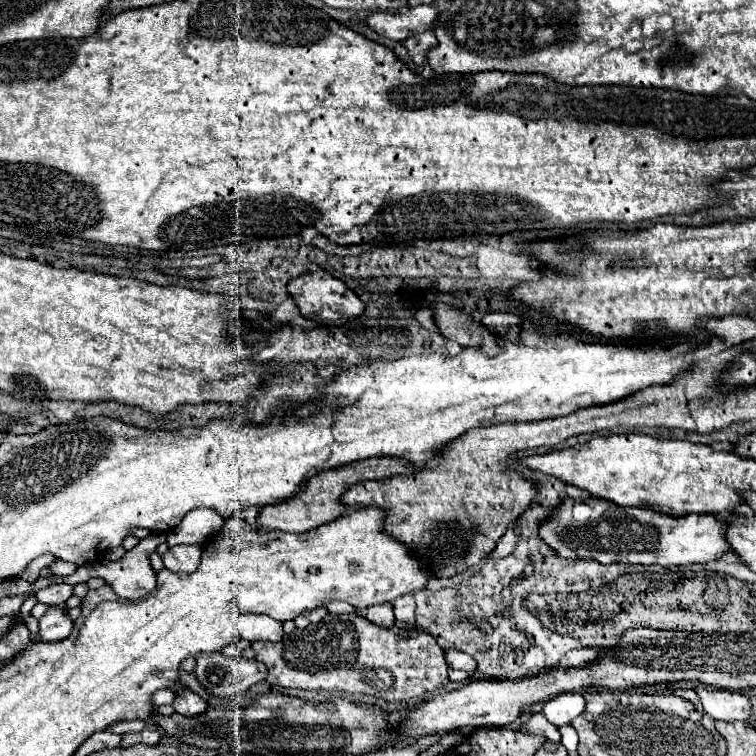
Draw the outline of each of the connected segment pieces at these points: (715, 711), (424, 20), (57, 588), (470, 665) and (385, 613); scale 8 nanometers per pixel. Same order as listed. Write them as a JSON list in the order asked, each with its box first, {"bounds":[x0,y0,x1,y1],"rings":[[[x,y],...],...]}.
[{"bounds":[693,686,751,720],"rings":[[[697,686],[693,688],[703,704],[703,710],[713,718],[713,720],[747,720],[751,714],[751,700],[743,694],[729,692],[729,690],[715,690],[715,688],[705,688]]]},{"bounds":[367,6,437,40],"rings":[[[415,6],[407,8],[405,12],[375,12],[367,18],[367,24],[381,36],[391,40],[405,40],[409,36],[421,34],[425,30],[433,30],[437,16],[437,6]]]},{"bounds":[41,584,73,606],"rings":[[[51,584],[47,588],[43,588],[41,592],[41,602],[47,606],[59,606],[65,604],[65,600],[73,594],[73,586],[71,584]]]},{"bounds":[445,650,475,672],"rings":[[[445,650],[445,658],[447,658],[447,664],[455,670],[475,672],[475,660],[461,650]]]},{"bounds":[365,604,395,628],"rings":[[[377,604],[377,606],[373,606],[373,608],[367,608],[367,610],[365,610],[365,618],[371,620],[371,622],[375,622],[377,626],[389,628],[389,626],[393,626],[393,622],[395,622],[393,606],[391,606],[391,604]]]}]

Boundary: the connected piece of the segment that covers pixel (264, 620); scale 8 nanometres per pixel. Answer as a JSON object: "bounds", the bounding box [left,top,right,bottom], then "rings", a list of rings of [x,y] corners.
{"bounds":[237,614,283,642],"rings":[[[241,614],[237,620],[237,632],[249,642],[269,640],[279,642],[283,638],[283,626],[279,620],[273,620],[265,614]]]}

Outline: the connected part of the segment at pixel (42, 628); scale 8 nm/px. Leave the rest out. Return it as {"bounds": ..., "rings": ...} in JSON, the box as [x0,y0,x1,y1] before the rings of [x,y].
{"bounds":[39,608,73,642],"rings":[[[49,608],[47,614],[39,620],[39,640],[41,642],[59,642],[65,640],[73,630],[73,620],[63,608]]]}

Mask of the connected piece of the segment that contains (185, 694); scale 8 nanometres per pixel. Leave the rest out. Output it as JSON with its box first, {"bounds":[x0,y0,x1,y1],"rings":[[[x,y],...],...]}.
{"bounds":[173,690,207,716],"rings":[[[183,690],[183,692],[177,692],[173,708],[181,716],[199,716],[201,712],[207,710],[207,702],[201,696],[197,696],[195,692]]]}

